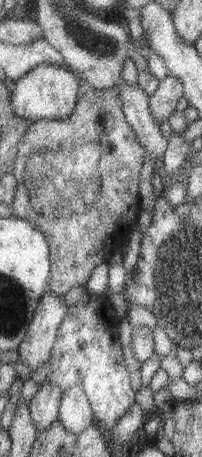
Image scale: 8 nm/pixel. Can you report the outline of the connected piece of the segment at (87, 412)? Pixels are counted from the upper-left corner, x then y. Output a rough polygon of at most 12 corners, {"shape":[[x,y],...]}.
{"shape":[[82,386],[65,393],[59,420],[70,434],[82,433],[96,420]]}

